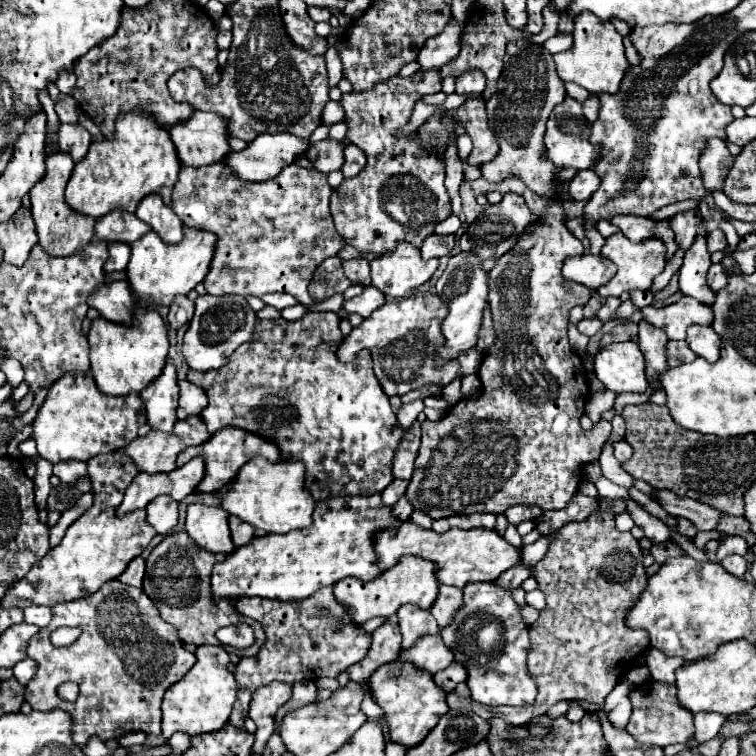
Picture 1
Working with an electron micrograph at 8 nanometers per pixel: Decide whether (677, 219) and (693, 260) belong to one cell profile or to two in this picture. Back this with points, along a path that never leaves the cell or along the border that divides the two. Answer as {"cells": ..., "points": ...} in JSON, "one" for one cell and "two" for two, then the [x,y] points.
{"cells":"two","points":[[686,251],[688,251],[690,249],[690,246],[692,246],[692,244],[695,242],[696,236],[698,235],[699,223],[702,222]]}

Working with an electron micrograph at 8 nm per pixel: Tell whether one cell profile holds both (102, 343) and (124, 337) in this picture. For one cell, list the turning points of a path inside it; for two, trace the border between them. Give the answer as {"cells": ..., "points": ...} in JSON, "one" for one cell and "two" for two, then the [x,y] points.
{"cells":"one","points":[[111,334]]}

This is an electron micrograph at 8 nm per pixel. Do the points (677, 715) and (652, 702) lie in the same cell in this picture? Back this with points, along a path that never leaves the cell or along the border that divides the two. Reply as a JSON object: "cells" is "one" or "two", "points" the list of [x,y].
{"cells":"one","points":[[677,713]]}

